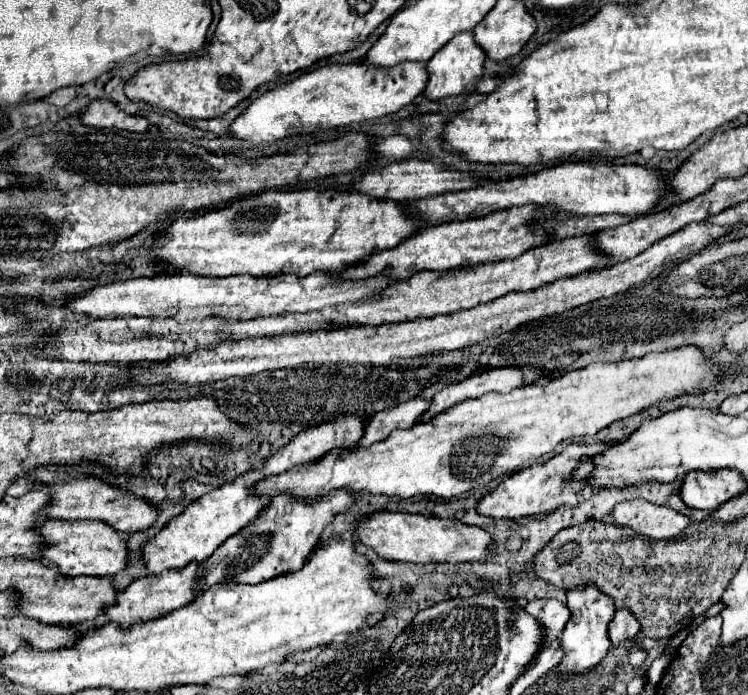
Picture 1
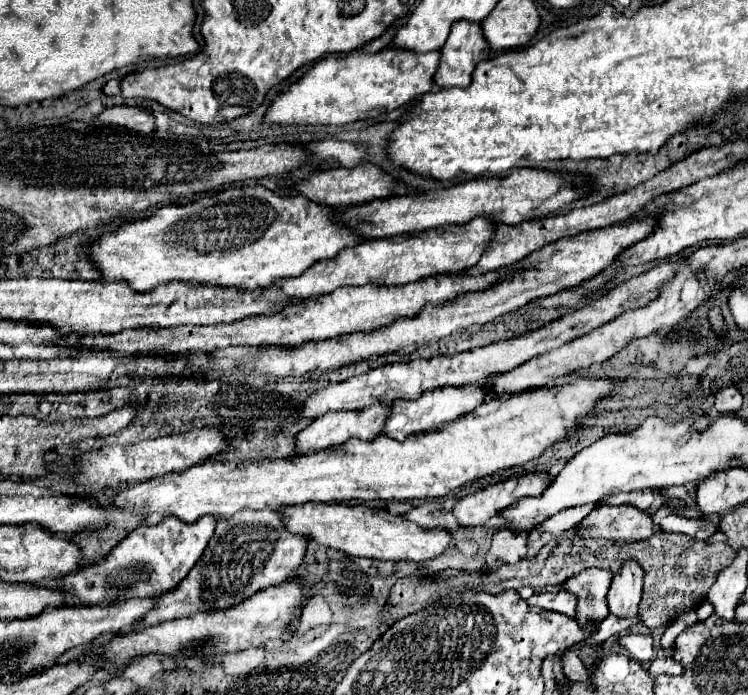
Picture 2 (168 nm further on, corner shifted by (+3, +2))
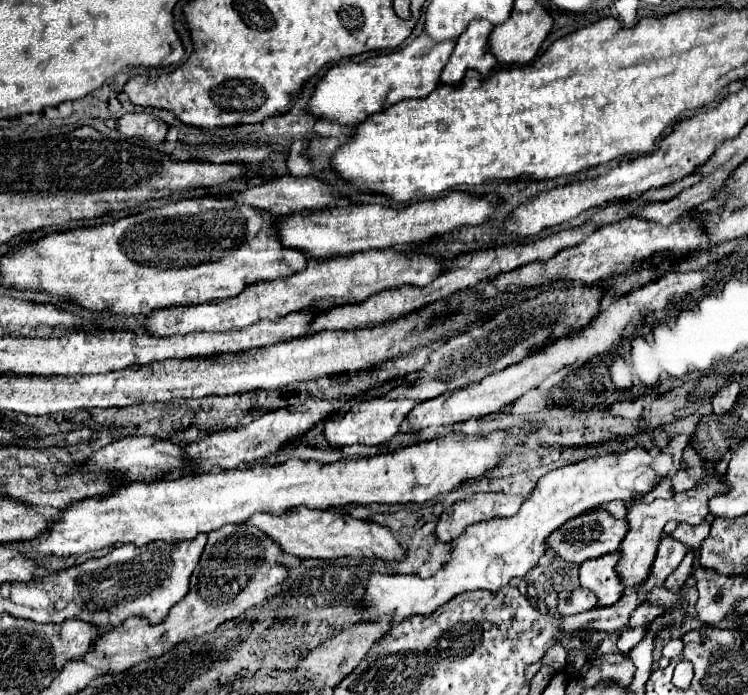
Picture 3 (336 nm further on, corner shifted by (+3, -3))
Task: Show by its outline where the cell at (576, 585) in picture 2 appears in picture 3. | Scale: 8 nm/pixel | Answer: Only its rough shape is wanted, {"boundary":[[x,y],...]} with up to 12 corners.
{"boundary":[[620,552],[580,566],[580,586],[612,606],[624,584],[614,570]]}

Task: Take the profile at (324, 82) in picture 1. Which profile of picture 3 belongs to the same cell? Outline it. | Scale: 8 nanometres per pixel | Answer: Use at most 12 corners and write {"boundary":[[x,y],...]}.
{"boundary":[[426,32],[342,62],[316,86],[316,118],[356,126],[426,98],[454,50]]}

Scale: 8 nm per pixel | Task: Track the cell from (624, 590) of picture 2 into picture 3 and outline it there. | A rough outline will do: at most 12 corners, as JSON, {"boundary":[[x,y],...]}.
{"boundary":[[720,474],[650,504],[628,506],[620,578],[642,584],[670,522],[698,526],[708,500],[728,492]]}

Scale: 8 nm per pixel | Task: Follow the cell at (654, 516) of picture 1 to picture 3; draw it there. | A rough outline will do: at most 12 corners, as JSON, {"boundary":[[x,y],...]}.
{"boundary":[[608,512],[568,520],[546,538],[562,562],[616,552],[628,524]]}

